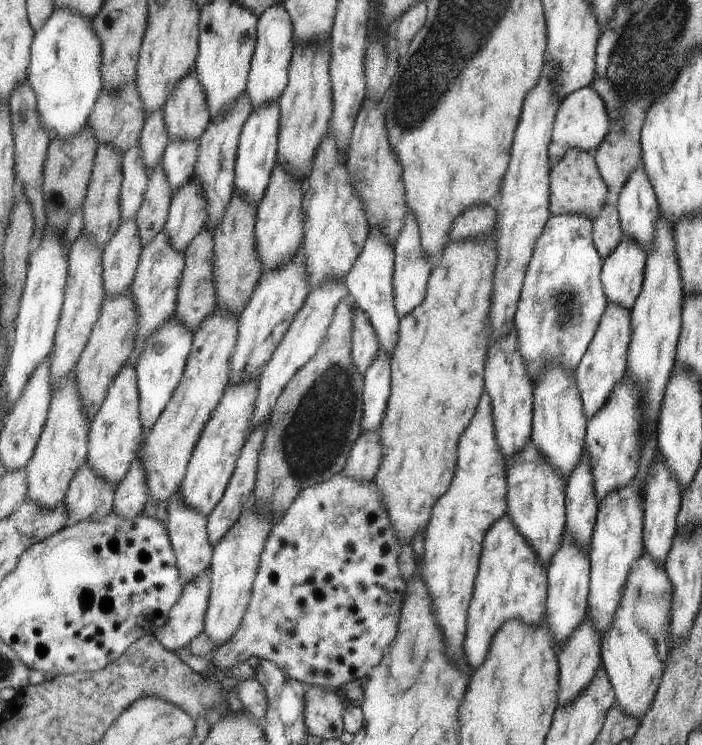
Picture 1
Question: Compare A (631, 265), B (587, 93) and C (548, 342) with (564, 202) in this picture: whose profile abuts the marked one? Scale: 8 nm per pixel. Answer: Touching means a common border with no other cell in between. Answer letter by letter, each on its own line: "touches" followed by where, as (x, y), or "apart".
A: apart
B: touches (568, 149)
C: touches (573, 212)

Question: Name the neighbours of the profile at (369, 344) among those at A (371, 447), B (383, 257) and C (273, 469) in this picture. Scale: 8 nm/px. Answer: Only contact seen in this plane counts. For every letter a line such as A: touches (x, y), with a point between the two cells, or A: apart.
A: apart
B: touches (369, 321)
C: touches (352, 341)

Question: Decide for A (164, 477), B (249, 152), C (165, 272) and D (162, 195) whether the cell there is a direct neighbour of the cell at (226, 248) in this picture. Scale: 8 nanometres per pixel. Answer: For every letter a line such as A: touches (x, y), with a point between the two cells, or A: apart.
A: touches (229, 309)
B: touches (246, 196)
C: apart
D: apart

